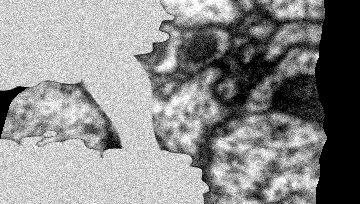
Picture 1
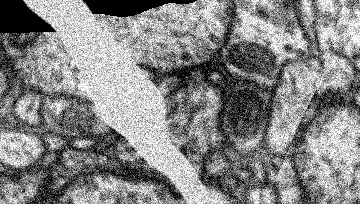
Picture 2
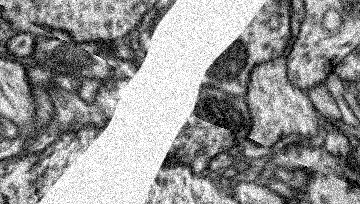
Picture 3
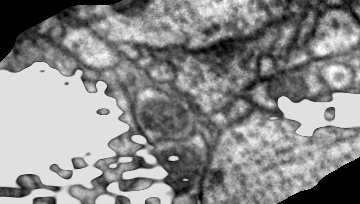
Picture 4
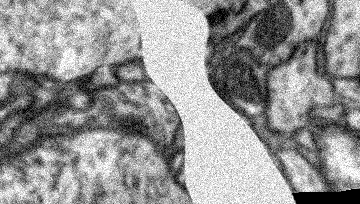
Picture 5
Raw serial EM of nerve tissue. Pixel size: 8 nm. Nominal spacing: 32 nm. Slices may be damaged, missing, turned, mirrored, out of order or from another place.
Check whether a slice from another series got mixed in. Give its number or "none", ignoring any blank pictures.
none

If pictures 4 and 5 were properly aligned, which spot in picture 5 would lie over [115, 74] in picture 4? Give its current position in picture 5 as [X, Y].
[280, 139]

